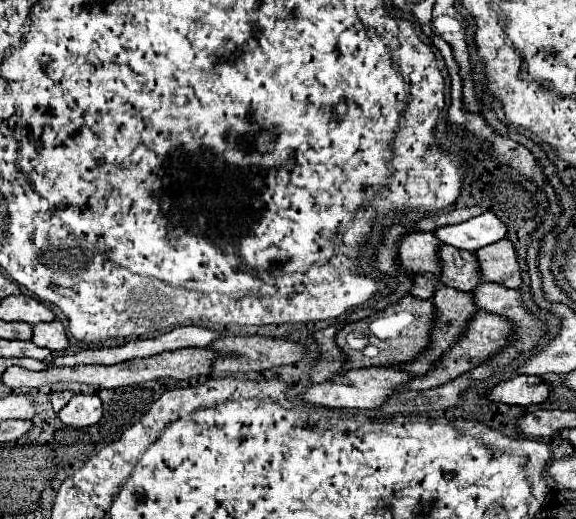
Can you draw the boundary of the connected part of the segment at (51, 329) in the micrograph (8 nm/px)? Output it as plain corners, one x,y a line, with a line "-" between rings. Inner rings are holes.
59,320
35,324
31,342
39,344
41,348
49,348
51,352
59,352
59,350
65,350
69,346
69,340
65,336
65,328

